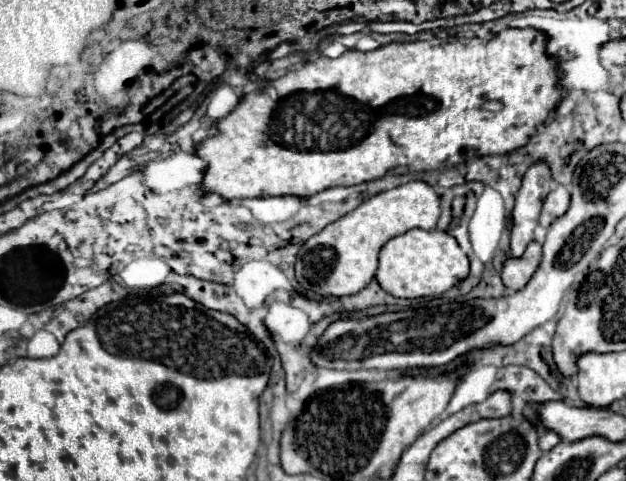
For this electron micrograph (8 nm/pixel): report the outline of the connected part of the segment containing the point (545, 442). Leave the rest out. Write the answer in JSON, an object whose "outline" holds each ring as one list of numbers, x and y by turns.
{"outline":[[547,431,547,433,543,433,543,435,539,437,539,449,541,449,541,451,549,451,549,449,553,449,559,441,561,441,561,437,559,437,557,433]]}

